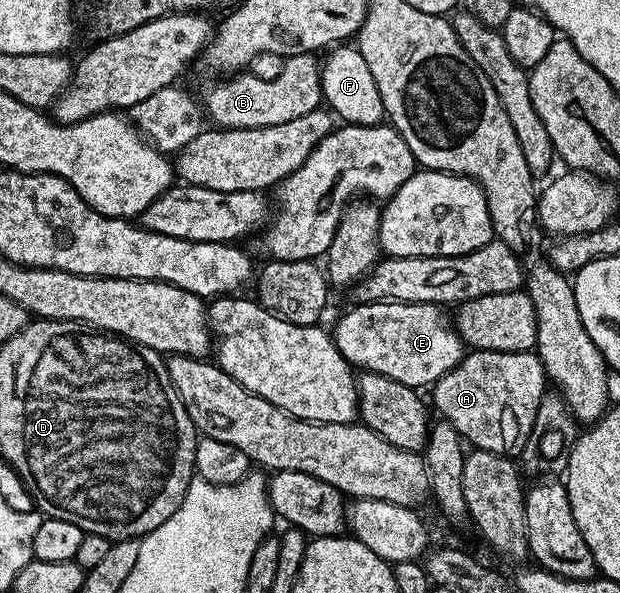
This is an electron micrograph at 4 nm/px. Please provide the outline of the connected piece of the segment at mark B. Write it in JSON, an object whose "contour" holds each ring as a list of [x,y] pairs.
{"contour":[[[314,53],[292,54],[284,61],[281,76],[273,80],[261,80],[249,72],[224,77],[227,78],[224,82],[219,82],[207,90],[206,117],[210,121],[212,118],[216,127],[225,130],[272,126],[285,124],[285,120],[297,120],[297,116],[305,116],[305,112],[320,109],[323,102],[320,69],[320,59]]]}

